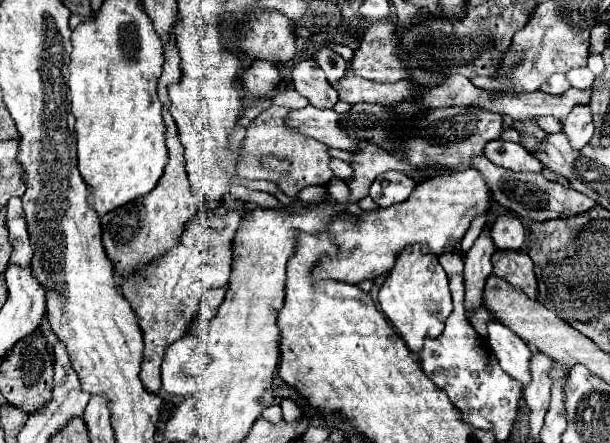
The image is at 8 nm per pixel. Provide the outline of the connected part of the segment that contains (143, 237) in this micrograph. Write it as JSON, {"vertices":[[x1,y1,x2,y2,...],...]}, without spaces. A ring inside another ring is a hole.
{"vertices":[[164,65,164,73,158,79,158,97,164,105,164,123,166,123,166,145,170,161,164,169,164,175,160,177,156,189,148,195,142,195,140,199,134,199,132,203,126,203,124,207,118,207,116,211,110,211,102,217,102,241,106,241,106,255,114,263,114,269,120,277,132,277,136,271,142,271,152,259,168,253,168,249,176,247,180,241,180,235,184,233,186,223,200,211,202,199,196,197,190,191,190,183,186,179,184,171,184,147,178,139,176,123,170,115,170,99,168,99,168,85,176,83,180,79,180,67,178,65]]}

